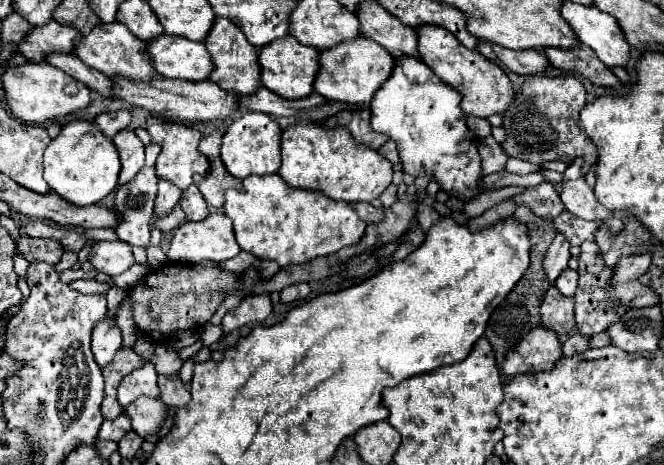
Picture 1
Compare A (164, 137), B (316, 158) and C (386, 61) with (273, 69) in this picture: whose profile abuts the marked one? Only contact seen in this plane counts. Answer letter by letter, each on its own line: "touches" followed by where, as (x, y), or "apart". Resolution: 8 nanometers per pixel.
A: apart
B: apart
C: touches (317, 72)

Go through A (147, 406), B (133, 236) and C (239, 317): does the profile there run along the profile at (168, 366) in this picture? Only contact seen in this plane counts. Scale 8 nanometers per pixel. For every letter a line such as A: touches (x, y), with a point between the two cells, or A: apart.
A: apart
B: apart
C: apart

